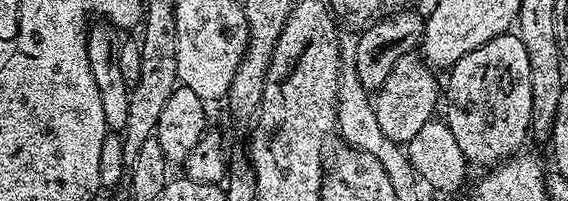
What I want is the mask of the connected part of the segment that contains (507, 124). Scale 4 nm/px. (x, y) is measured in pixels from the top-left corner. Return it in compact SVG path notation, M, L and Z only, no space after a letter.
M512 31L490 39L490 43L458 59L448 75L446 122L466 161L473 166L495 167L521 152L532 128L530 59L522 39Z

